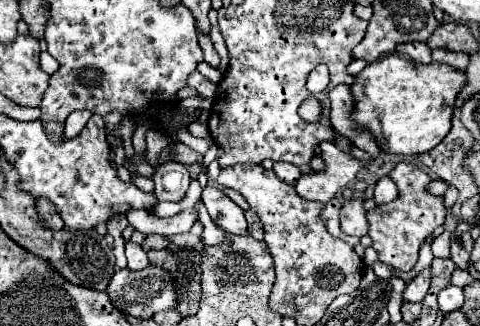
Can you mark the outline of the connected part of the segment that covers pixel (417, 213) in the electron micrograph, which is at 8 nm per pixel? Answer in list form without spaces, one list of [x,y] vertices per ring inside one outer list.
[[[405,162],[397,164],[391,172],[391,178],[399,188],[399,198],[389,204],[375,206],[373,210],[367,212],[367,222],[369,222],[367,234],[375,242],[373,248],[377,250],[377,256],[383,264],[409,272],[417,264],[419,248],[425,242],[425,238],[431,236],[433,230],[445,222],[447,208],[443,206],[443,198],[425,192],[425,186],[431,182],[431,178],[415,164],[405,164]]]

